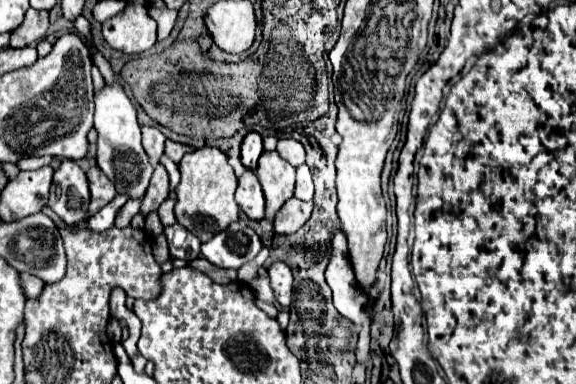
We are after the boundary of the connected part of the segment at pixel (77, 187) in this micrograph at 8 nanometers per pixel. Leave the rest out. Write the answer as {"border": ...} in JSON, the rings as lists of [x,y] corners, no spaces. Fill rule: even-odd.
{"border":[[[65,159],[53,173],[53,185],[49,195],[49,207],[67,223],[75,225],[87,217],[89,209],[89,185],[85,171]]]}

